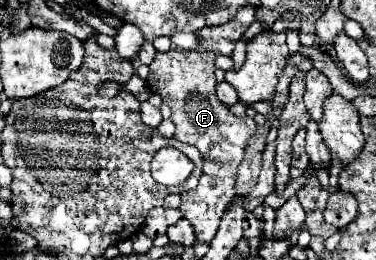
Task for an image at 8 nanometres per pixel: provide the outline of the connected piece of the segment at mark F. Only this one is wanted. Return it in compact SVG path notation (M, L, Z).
M171 47L169 63L163 65L163 53L157 53L155 61L149 65L147 85L153 93L159 93L163 101L171 107L171 121L175 123L175 139L195 145L203 155L203 175L193 191L181 193L181 213L193 225L197 241L211 243L219 227L219 219L227 203L235 195L235 173L245 155L245 143L255 133L255 121L249 117L235 117L229 113L216 95L215 57L201 53L198 48L186 51L181 47Z

